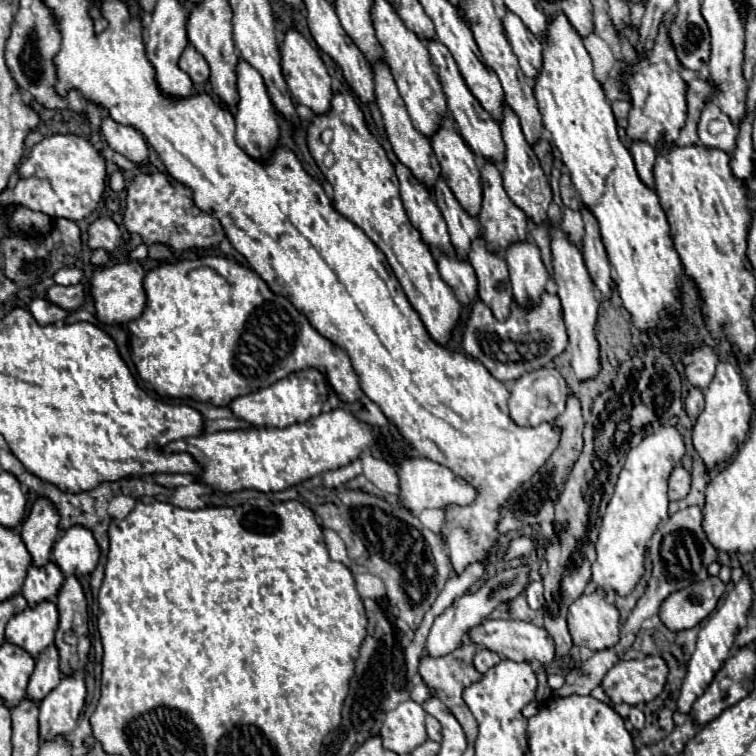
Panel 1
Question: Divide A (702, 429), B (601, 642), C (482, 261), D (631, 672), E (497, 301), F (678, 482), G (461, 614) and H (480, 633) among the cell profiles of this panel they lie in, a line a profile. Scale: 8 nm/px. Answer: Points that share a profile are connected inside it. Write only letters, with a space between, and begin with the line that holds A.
A
B
C E
D
F
G
H

